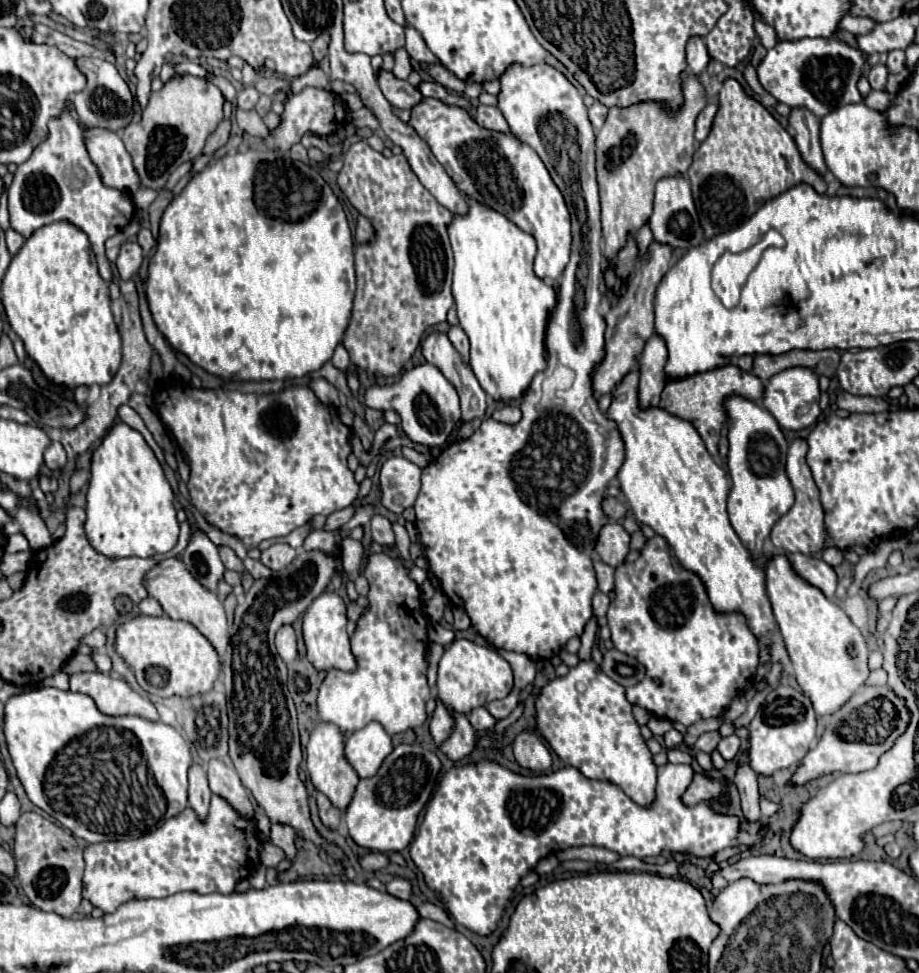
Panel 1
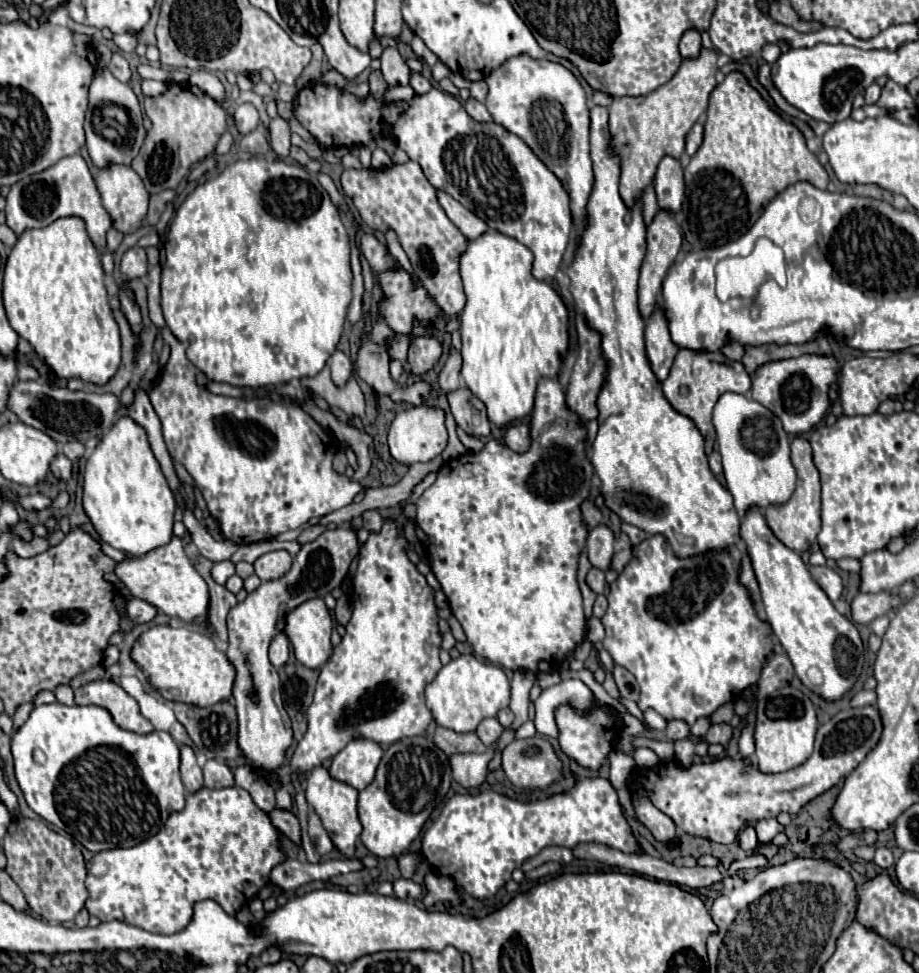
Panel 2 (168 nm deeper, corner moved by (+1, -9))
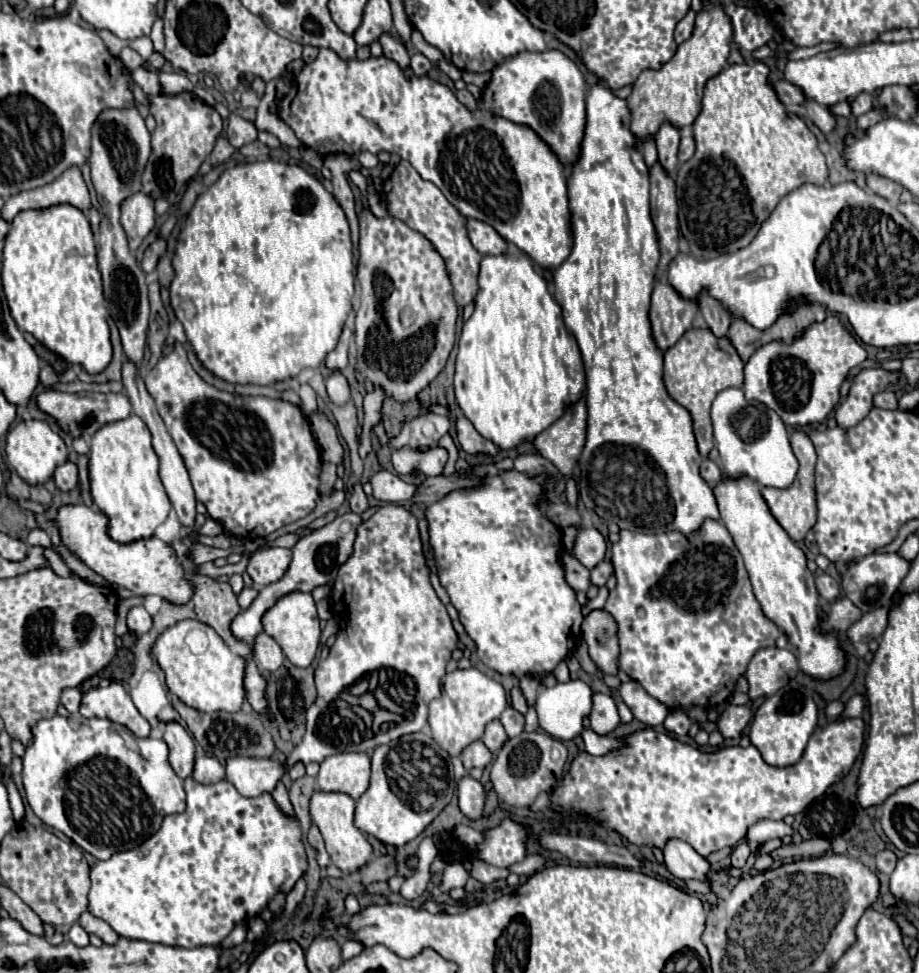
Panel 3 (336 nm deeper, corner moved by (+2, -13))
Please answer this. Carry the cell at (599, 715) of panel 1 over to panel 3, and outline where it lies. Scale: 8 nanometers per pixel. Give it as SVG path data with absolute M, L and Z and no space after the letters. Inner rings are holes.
M670 838L664 844L662 854L664 854L664 864L668 866L668 870L682 880L690 880L690 878L706 880L706 874L710 872L710 864L706 862L706 858L700 856L684 840Z

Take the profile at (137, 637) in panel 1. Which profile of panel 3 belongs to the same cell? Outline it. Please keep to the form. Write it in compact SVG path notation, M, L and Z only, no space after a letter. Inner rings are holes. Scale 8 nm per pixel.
M182 620L176 626L166 628L156 638L150 652L166 676L168 690L174 696L178 696L186 706L196 708L198 712L218 712L218 710L238 712L240 710L240 706L244 702L244 688L242 688L244 658L234 656L230 652L230 648L226 648L222 638L212 628L206 628L206 624L198 624L196 620ZM192 628L200 628L206 632L206 636L210 640L206 652L192 653L190 648L184 644L184 638L186 638L188 630L192 630Z

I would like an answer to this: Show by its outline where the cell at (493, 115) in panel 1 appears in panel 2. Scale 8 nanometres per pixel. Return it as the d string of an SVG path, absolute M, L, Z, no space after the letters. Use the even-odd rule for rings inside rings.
M469 98L469 100L465 102L465 110L467 110L467 114L469 114L473 120L477 120L477 122L489 122L489 120L491 120L491 114L487 112L485 104L479 102L479 100L475 100L475 98Z

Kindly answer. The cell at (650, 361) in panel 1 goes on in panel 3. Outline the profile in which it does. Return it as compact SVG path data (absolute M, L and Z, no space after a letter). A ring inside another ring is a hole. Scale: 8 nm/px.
M656 282L650 306L650 324L654 342L662 352L672 348L684 332L692 328L696 314L698 308L694 308L694 304L686 304L670 284Z

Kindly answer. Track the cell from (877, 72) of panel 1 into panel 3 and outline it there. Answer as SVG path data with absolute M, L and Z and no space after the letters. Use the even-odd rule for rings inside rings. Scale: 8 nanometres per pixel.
M858 94L856 98L854 98L854 102L852 102L852 114L854 116L860 116L860 114L864 114L864 112L868 112L870 108L874 106L874 96L872 94Z

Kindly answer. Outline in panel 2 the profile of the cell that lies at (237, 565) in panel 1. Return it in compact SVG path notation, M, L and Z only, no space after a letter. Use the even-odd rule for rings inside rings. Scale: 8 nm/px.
M185 508L183 510L183 524L187 528L187 532L191 534L191 540L193 544L199 548L199 552L213 560L213 562L219 562L219 560L229 560L231 554L237 550L237 544L233 544L231 540L215 540L207 528L195 518L193 510L191 508Z

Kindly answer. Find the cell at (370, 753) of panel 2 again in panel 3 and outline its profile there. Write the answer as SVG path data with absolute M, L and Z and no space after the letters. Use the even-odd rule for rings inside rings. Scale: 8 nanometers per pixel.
M340 752L320 764L318 786L324 792L344 792L354 800L362 796L370 780L370 756L364 752Z

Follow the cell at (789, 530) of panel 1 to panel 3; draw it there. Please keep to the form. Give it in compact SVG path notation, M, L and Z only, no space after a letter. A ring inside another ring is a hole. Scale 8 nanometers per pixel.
M794 432L790 436L790 444L794 448L794 454L800 462L800 470L798 470L798 476L796 476L796 482L778 492L778 498L776 498L776 504L778 504L778 510L780 512L772 512L772 516L778 520L778 524L786 530L786 534L794 540L794 542L802 542L806 538L806 534L812 530L812 526L816 524L816 494L814 494L814 464L816 464L816 452L814 452L814 446L810 442L810 438L804 434L804 432Z

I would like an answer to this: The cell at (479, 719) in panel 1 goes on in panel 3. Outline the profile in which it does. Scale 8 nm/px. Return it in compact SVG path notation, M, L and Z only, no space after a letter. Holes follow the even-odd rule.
M492 720L492 722L486 726L486 732L484 732L484 736L482 736L482 742L486 744L486 748L488 748L490 752L498 752L498 750L504 746L506 740L508 740L508 736L506 736L506 732L504 732L502 722L500 722L500 720Z

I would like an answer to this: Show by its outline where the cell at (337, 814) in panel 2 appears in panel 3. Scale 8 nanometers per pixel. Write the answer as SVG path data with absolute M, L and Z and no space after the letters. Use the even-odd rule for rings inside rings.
M320 790L314 792L310 798L310 816L322 832L322 838L326 842L326 850L332 858L332 864L336 864L346 874L356 872L358 868L362 868L366 864L366 860L372 854L372 846L368 844L366 836L354 826L354 800L348 794L320 792Z

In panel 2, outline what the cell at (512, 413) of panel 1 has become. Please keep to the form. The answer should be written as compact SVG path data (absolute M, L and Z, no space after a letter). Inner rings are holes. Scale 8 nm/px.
M519 422L519 424L505 428L505 442L513 452L527 452L527 448L531 446L527 424Z

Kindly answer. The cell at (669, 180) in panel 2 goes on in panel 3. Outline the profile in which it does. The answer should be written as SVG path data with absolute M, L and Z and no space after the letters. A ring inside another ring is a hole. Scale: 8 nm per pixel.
M664 124L656 136L656 148L658 148L658 162L670 176L678 168L678 144L680 144L680 130L676 130L670 124Z

